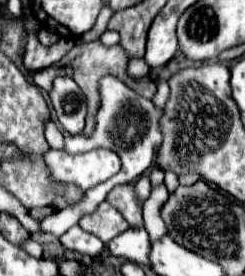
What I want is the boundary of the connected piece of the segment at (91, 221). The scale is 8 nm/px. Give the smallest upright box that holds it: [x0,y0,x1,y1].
[79,201,129,243]

